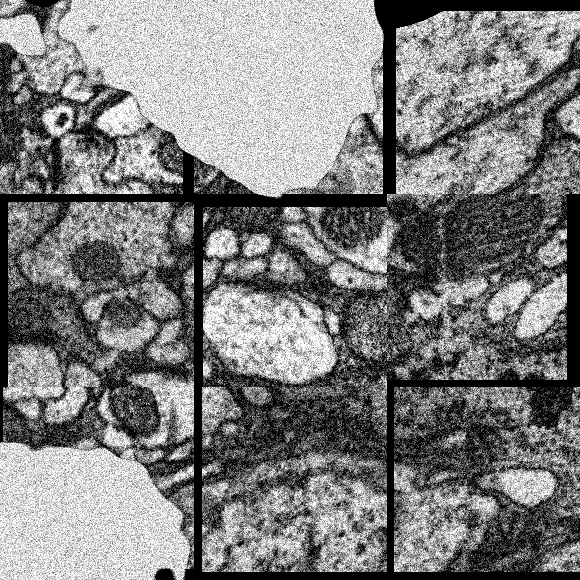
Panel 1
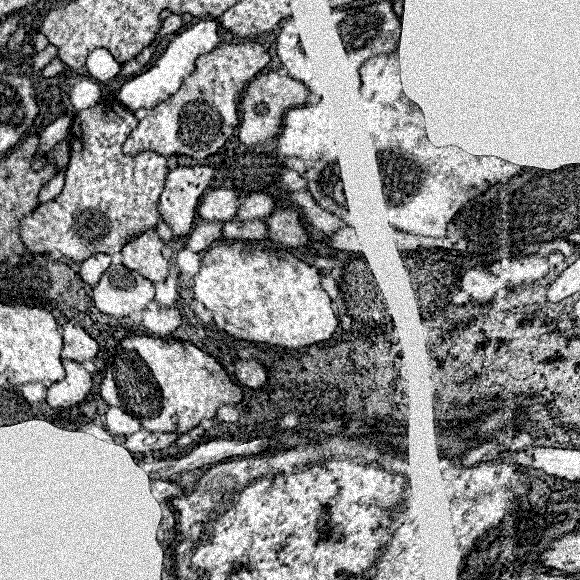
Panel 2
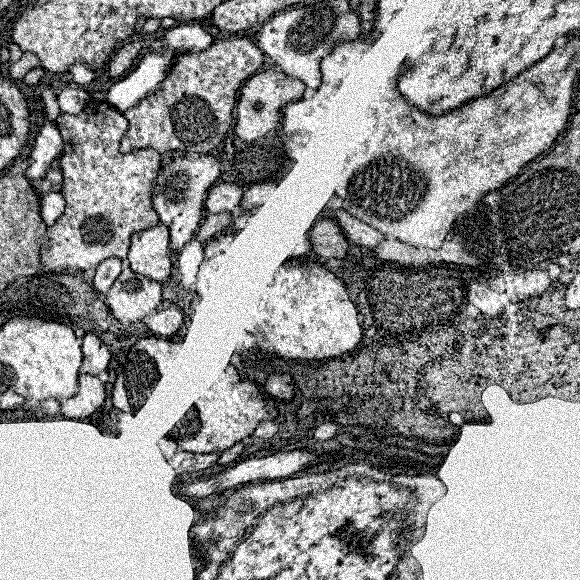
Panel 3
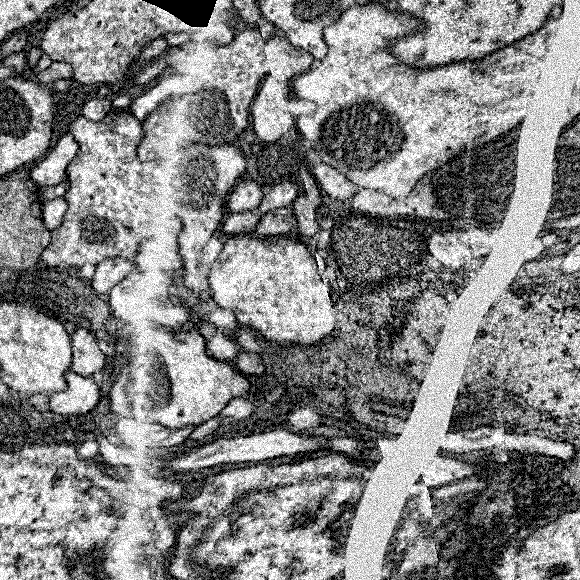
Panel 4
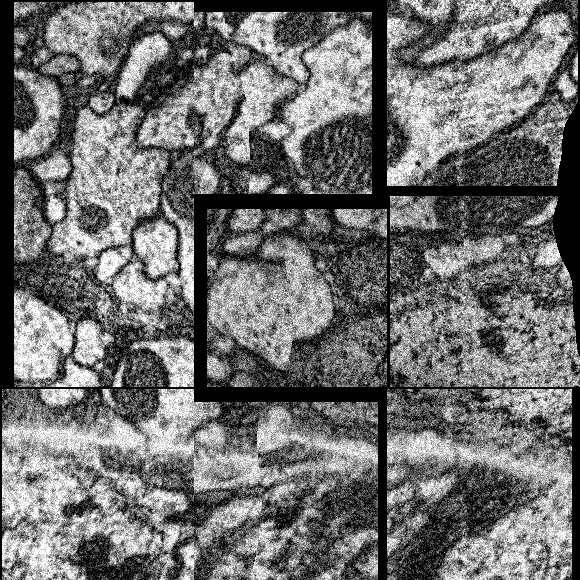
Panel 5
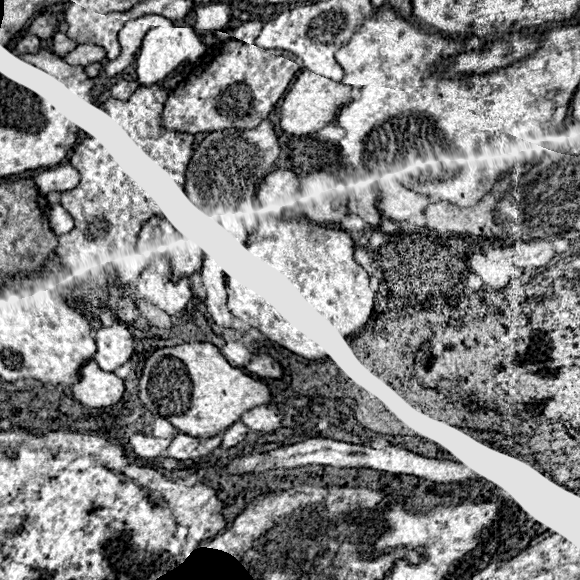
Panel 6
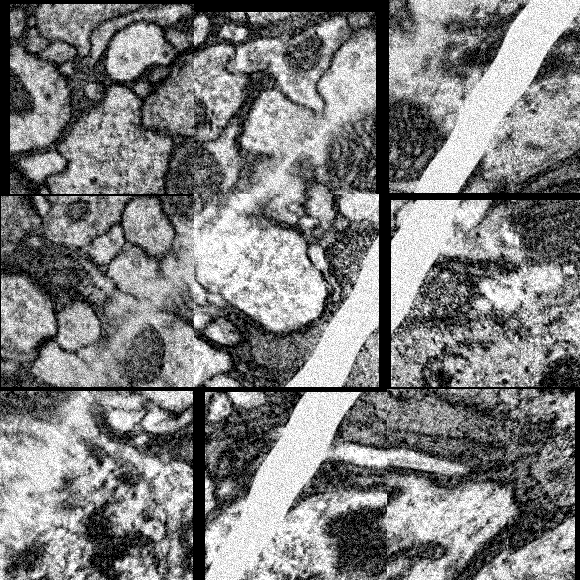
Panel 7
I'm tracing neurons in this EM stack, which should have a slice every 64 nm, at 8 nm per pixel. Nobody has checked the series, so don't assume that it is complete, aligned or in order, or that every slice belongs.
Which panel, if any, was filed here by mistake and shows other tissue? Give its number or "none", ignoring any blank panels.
none

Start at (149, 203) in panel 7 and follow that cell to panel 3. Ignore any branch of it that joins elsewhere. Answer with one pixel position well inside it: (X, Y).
(149, 252)

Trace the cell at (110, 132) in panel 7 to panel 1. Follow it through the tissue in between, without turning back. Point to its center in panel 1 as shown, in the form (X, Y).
(109, 239)

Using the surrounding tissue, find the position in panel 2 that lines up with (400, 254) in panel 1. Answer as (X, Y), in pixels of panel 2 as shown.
(458, 235)

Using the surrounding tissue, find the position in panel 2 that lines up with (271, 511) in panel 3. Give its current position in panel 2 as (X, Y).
(253, 492)

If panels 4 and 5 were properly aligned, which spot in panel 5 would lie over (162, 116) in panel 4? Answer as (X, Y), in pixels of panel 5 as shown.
(161, 107)

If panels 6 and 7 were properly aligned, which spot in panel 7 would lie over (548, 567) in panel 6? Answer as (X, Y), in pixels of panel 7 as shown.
(562, 553)

